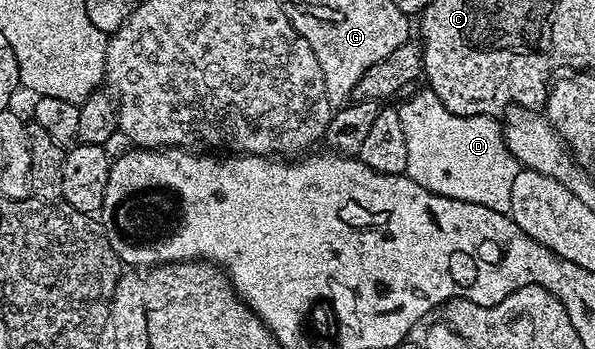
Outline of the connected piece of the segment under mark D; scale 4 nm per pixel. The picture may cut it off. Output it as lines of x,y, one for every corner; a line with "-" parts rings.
422,88
404,106
398,107
401,116
401,128
405,128
405,152
409,152
407,177
421,184
434,194
449,196
453,200
469,200
469,204
485,204
502,214
511,213
513,200
513,180
521,168
503,139
503,126
498,117
482,114
481,116
459,116
449,112
441,100
429,88

